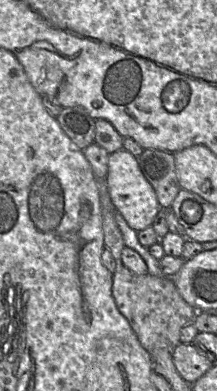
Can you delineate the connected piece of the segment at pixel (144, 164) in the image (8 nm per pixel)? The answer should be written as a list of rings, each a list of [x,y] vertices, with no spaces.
[[[144,149],[137,158],[139,167],[152,185],[162,209],[168,209],[181,189],[176,173],[174,153]]]

